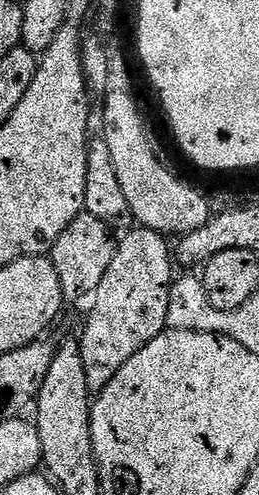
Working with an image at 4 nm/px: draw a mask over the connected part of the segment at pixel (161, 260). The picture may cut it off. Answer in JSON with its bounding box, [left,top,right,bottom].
[79,227,173,373]

